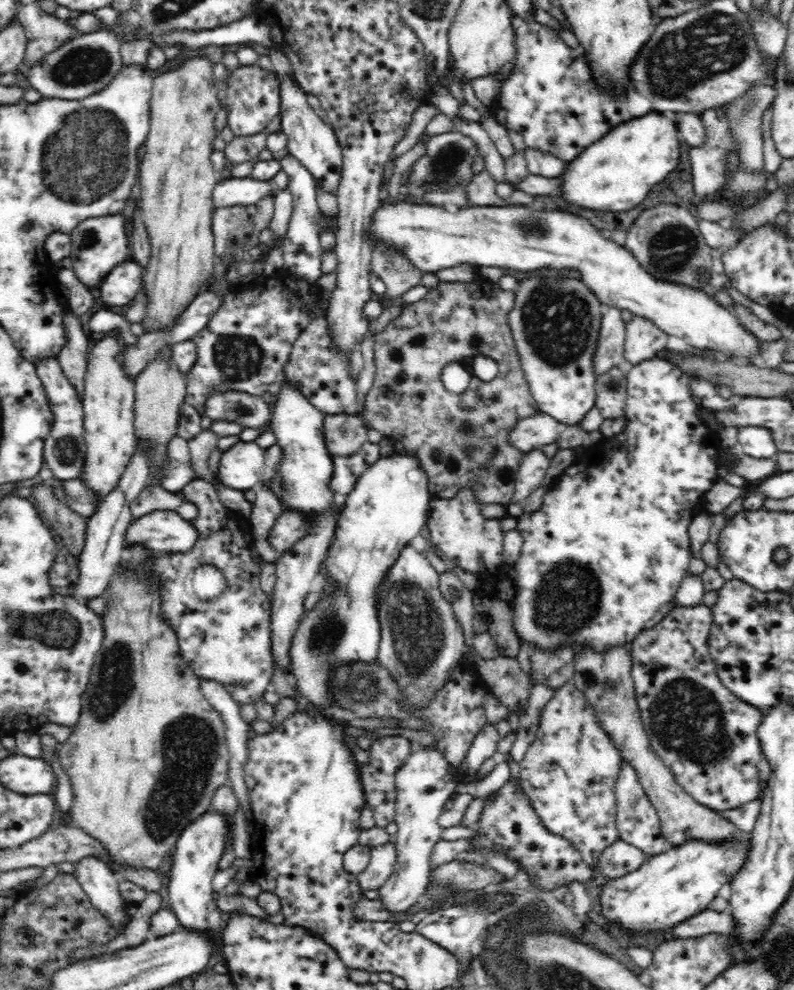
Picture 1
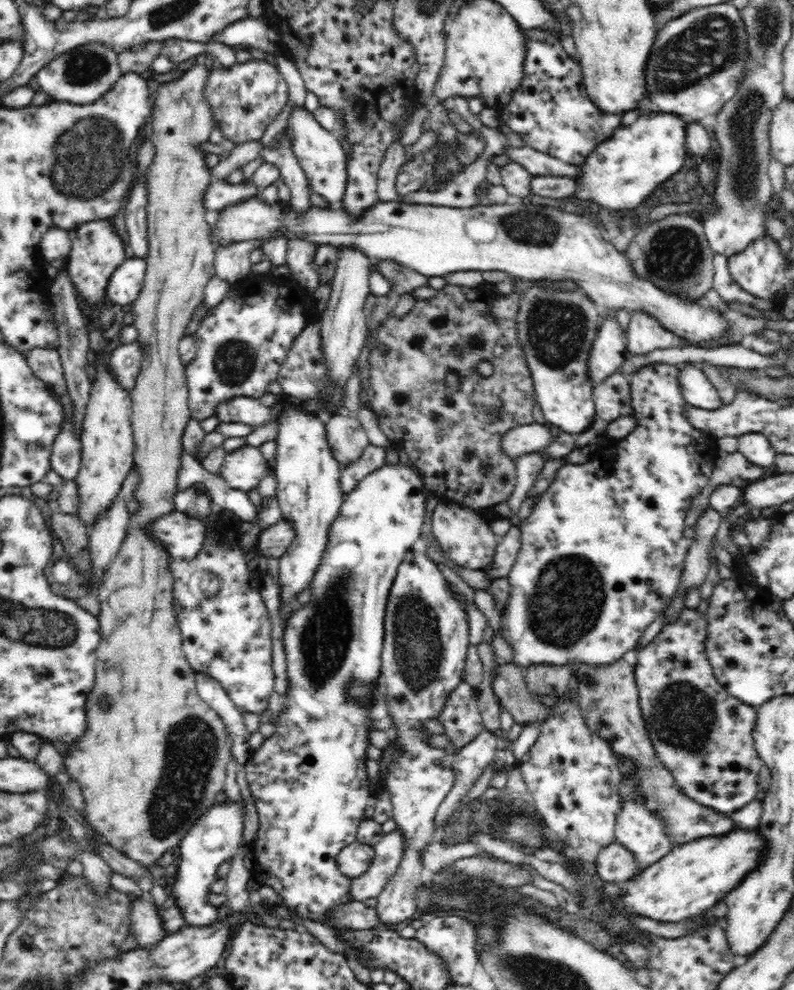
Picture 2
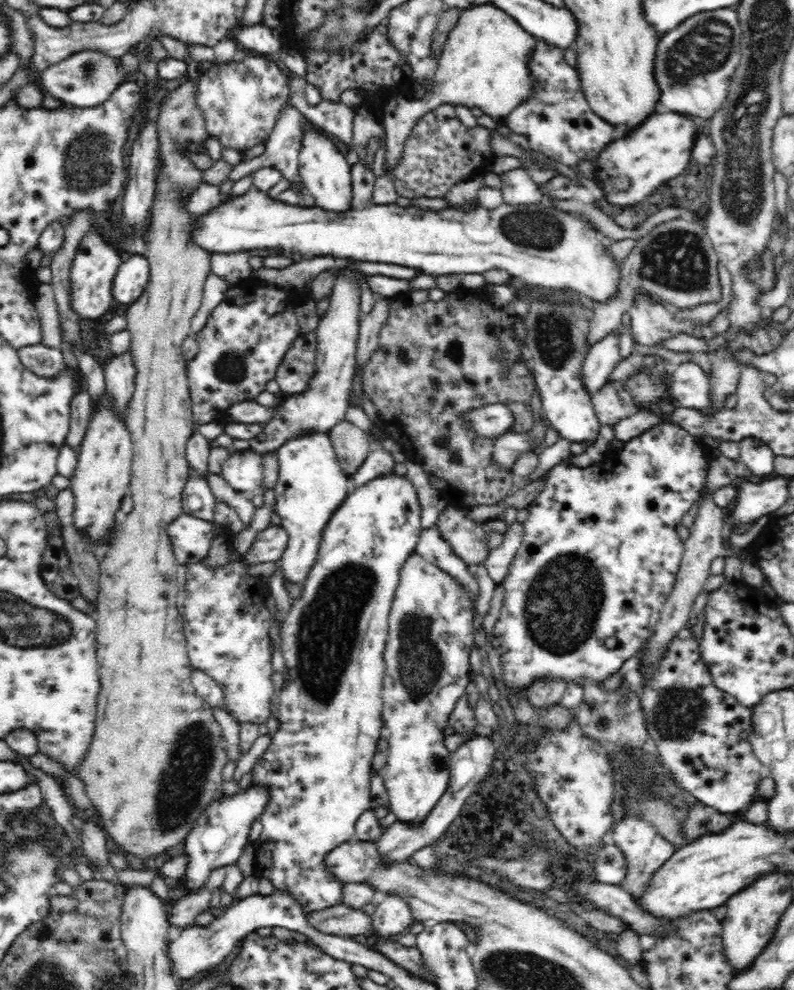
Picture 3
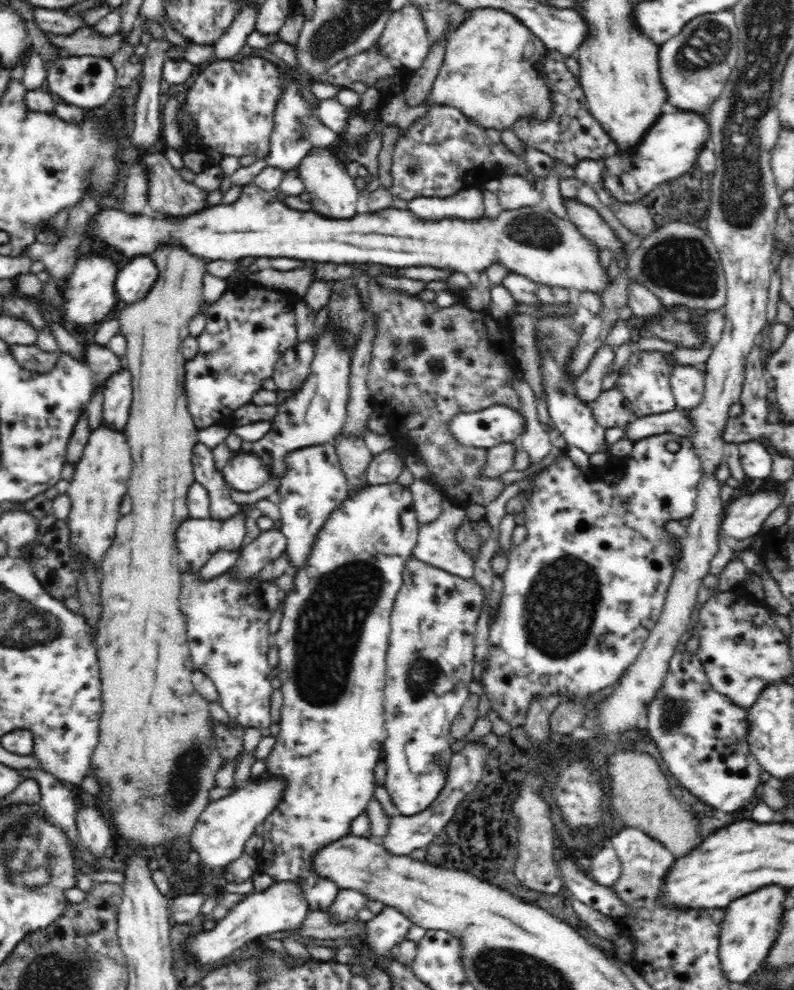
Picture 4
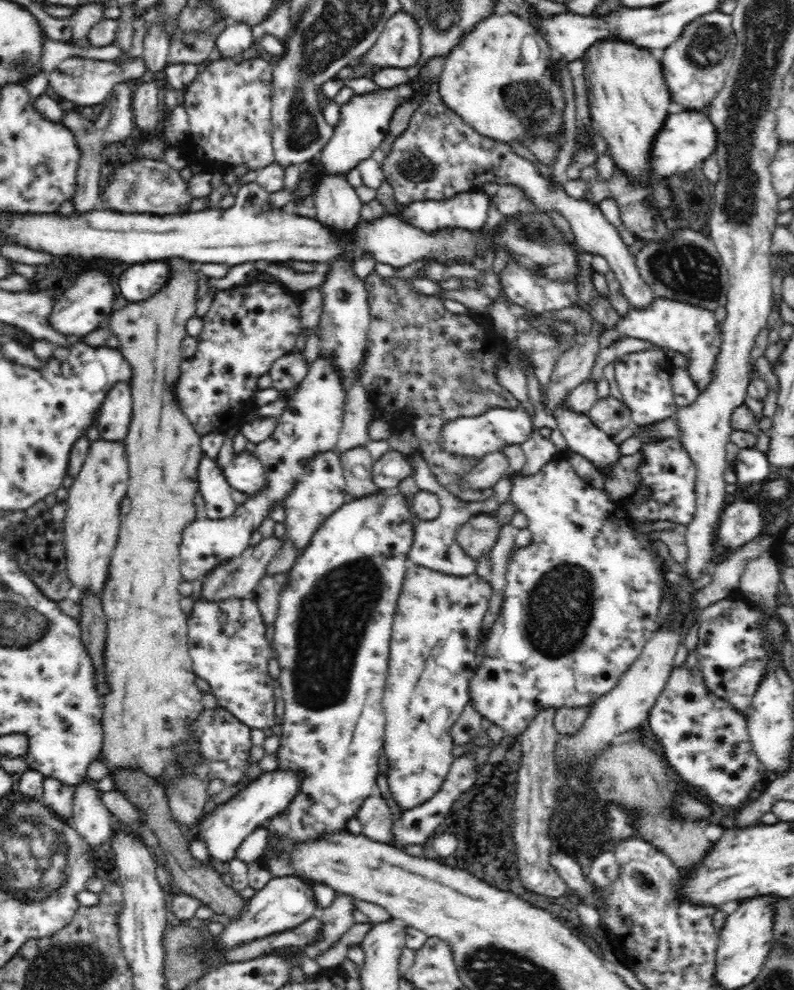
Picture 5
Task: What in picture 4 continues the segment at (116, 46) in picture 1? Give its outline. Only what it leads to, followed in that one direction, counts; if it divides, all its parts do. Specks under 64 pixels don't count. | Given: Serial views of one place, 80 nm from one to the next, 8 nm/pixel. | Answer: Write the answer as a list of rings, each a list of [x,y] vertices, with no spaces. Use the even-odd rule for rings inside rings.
[[[67,56],[60,58],[46,72],[45,89],[52,96],[59,96],[68,105],[78,106],[85,111],[103,106],[112,96],[116,96],[116,68],[106,56]]]

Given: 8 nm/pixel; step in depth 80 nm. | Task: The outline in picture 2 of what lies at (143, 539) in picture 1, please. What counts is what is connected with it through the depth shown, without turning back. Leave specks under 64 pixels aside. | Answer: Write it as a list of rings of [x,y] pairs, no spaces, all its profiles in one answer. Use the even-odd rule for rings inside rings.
[[[174,511],[150,522],[148,533],[162,543],[171,559],[192,560],[204,546],[206,525],[196,516]]]

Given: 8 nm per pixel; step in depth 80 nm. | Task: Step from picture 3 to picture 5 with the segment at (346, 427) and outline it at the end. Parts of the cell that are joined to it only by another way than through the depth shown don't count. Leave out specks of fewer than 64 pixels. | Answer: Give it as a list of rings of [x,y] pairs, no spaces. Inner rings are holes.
[[[356,446],[339,455],[345,476],[346,492],[355,498],[380,492],[372,478],[374,460],[365,446]]]

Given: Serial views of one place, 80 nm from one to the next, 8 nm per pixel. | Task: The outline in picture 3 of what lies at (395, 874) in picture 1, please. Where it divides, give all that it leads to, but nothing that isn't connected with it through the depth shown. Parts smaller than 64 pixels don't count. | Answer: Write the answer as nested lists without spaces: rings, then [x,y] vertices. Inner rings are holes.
[[[414,552],[408,556],[408,560],[404,563],[404,567],[400,572],[400,581],[398,589],[393,599],[393,606],[388,618],[388,641],[386,642],[384,652],[385,672],[383,680],[383,689],[381,690],[381,699],[383,700],[383,710],[381,716],[383,717],[384,726],[388,728],[390,736],[388,739],[383,741],[383,749],[387,763],[384,766],[381,777],[383,778],[385,787],[387,789],[389,797],[389,808],[391,812],[397,817],[397,820],[404,821],[410,825],[417,825],[420,821],[427,818],[428,814],[431,813],[432,808],[440,800],[440,797],[447,791],[450,767],[449,767],[449,756],[451,751],[444,745],[444,728],[448,726],[448,719],[450,714],[454,711],[456,704],[460,700],[460,696],[464,696],[466,692],[466,686],[470,684],[470,660],[468,655],[470,654],[473,647],[475,647],[474,640],[474,613],[475,613],[475,598],[471,595],[462,584],[459,584],[450,574],[444,572],[440,568],[437,568],[431,561],[426,560],[423,556]],[[399,893],[381,896],[375,904],[376,909],[371,914],[371,930],[378,938],[398,938],[416,921],[407,901]]]

